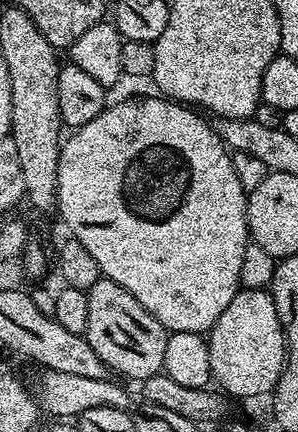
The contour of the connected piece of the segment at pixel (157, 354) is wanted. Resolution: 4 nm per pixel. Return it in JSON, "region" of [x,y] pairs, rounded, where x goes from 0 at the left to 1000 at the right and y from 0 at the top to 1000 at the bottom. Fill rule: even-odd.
{"region":[[[339,644],[305,660],[292,678],[292,762],[282,780],[305,808],[332,817],[369,861],[396,859],[433,877],[483,882],[547,852],[560,782],[554,755],[520,743],[520,734],[507,734],[507,725],[493,725],[493,715],[480,715],[440,678],[426,678],[426,669],[386,660],[386,650],[369,646]]]}

